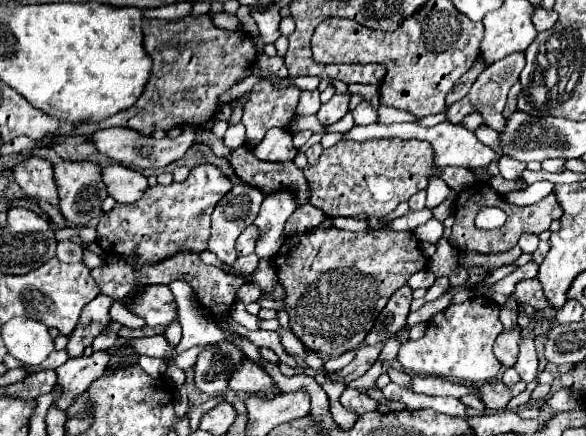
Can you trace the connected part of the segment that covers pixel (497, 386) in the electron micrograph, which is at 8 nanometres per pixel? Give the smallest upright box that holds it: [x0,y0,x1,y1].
[478,379,526,409]

